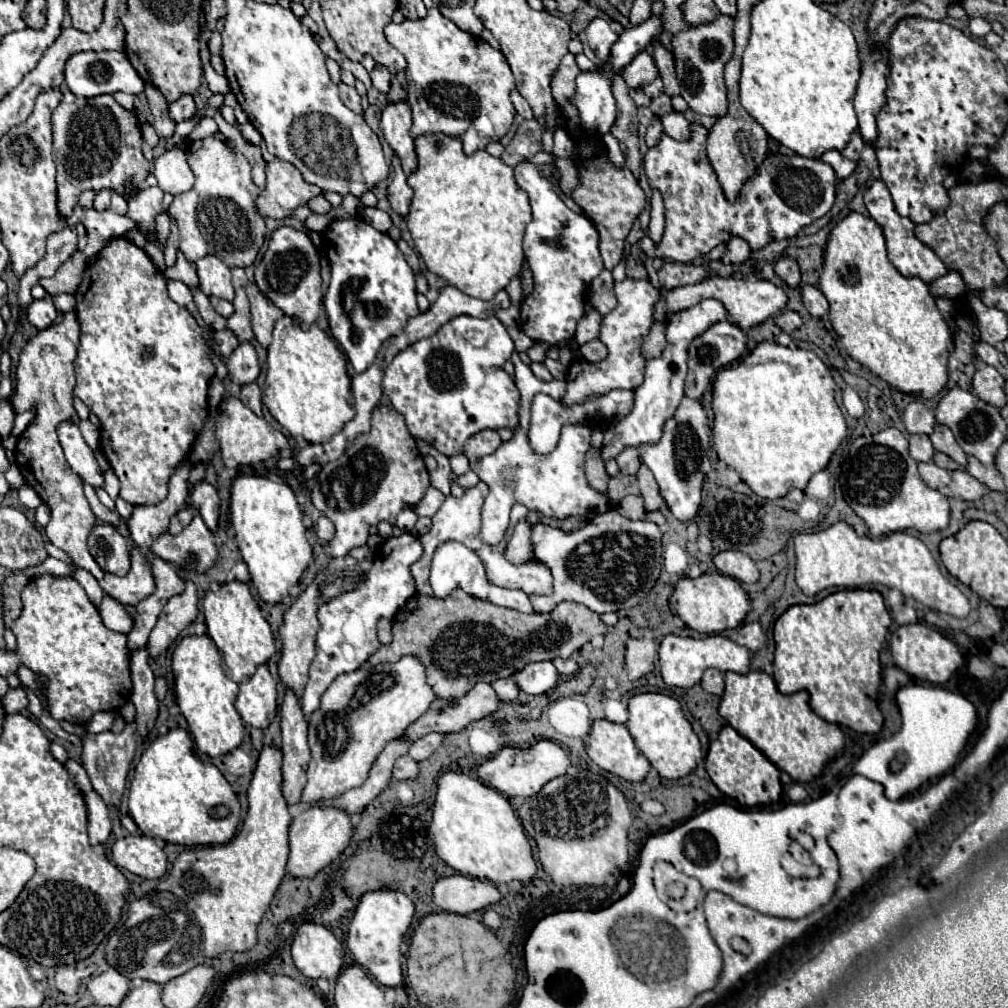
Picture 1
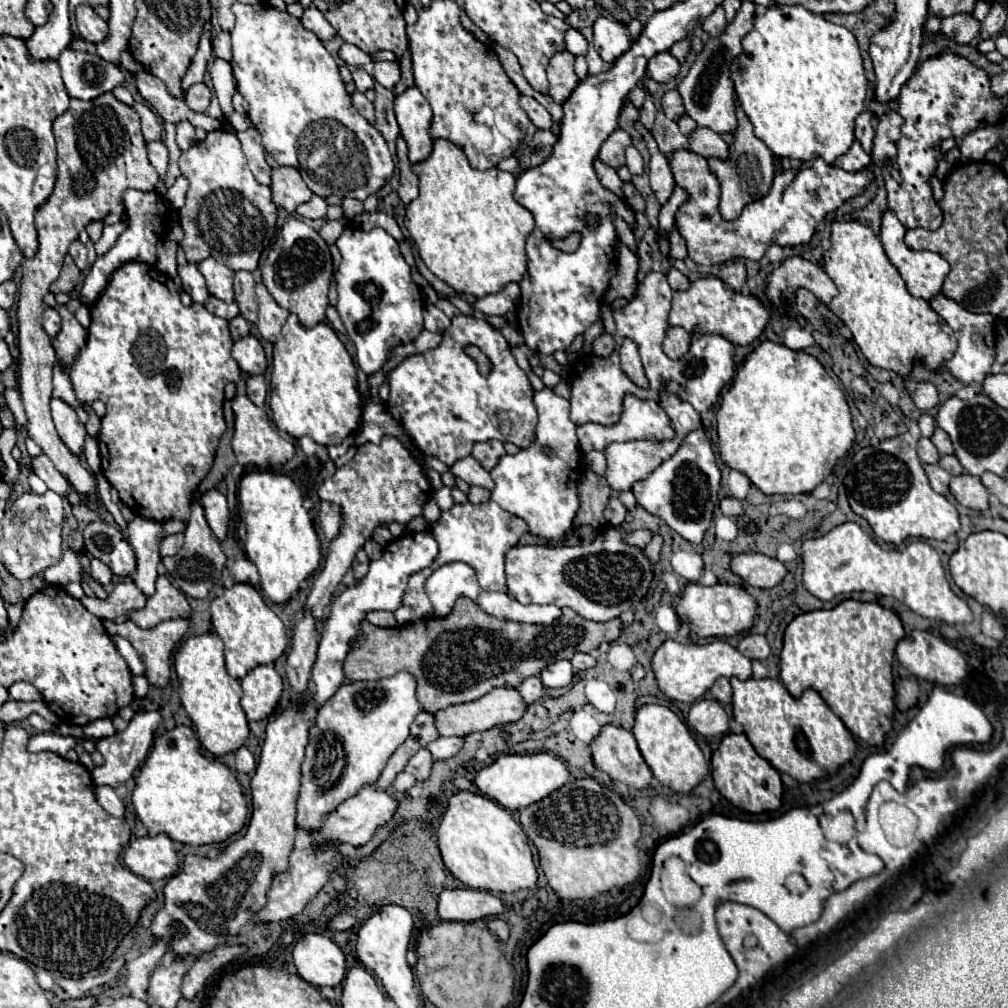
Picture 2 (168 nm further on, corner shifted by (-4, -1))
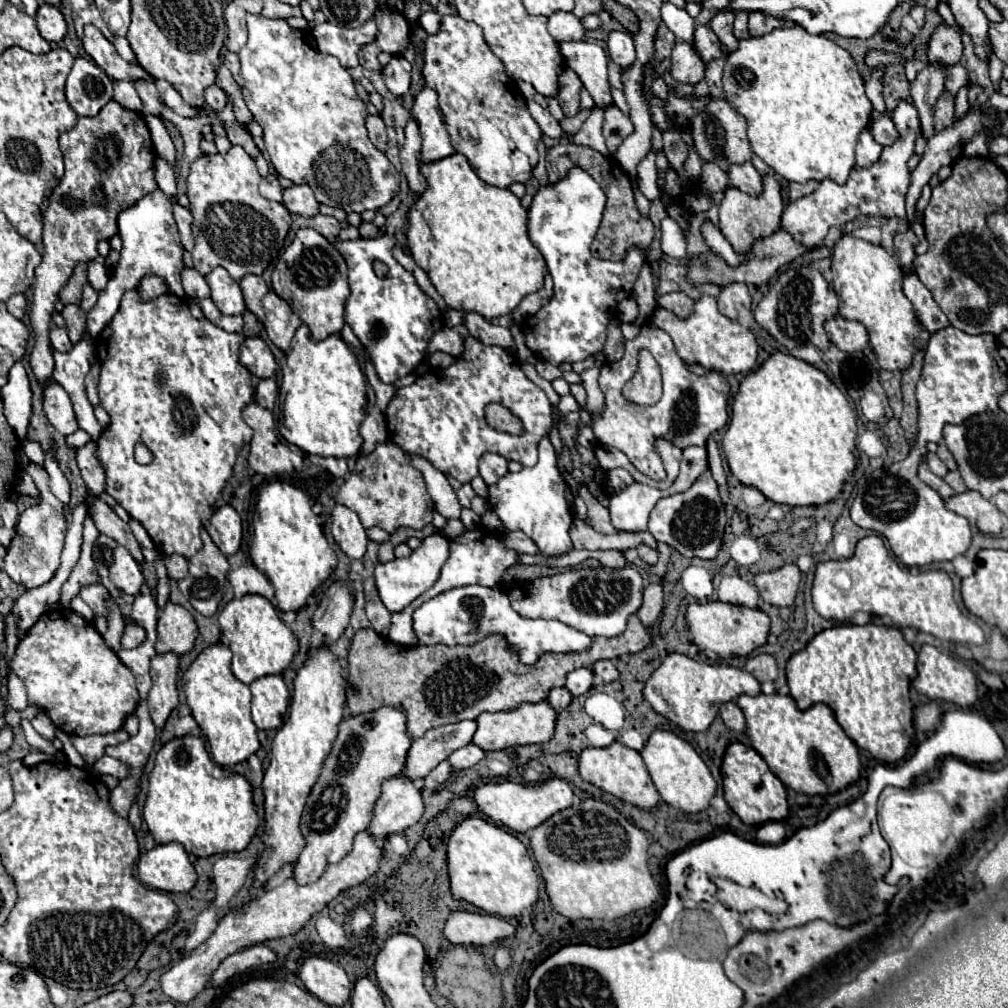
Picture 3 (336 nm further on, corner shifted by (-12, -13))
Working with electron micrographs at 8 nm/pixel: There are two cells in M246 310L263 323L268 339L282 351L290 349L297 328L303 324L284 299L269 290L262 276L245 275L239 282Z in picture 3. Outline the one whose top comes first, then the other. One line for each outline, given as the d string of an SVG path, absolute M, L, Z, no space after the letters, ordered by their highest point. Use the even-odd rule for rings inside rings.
M245 275L239 282L243 298L245 300L246 310L260 322L265 322L265 310L262 307L262 300L267 292L270 291L262 276Z
M272 290L263 297L262 307L266 316L263 327L268 339L282 351L288 351L297 328L303 324L303 321L295 315L288 303Z

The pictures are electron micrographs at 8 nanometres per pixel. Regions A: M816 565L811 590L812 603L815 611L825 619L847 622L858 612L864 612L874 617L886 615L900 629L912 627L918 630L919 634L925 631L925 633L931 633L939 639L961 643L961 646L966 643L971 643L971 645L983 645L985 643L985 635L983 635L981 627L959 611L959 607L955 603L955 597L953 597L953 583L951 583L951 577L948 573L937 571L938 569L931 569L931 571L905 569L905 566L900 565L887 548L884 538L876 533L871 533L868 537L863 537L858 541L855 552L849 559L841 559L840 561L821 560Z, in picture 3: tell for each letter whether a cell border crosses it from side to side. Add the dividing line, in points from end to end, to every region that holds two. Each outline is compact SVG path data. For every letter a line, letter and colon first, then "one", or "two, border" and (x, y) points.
A: one

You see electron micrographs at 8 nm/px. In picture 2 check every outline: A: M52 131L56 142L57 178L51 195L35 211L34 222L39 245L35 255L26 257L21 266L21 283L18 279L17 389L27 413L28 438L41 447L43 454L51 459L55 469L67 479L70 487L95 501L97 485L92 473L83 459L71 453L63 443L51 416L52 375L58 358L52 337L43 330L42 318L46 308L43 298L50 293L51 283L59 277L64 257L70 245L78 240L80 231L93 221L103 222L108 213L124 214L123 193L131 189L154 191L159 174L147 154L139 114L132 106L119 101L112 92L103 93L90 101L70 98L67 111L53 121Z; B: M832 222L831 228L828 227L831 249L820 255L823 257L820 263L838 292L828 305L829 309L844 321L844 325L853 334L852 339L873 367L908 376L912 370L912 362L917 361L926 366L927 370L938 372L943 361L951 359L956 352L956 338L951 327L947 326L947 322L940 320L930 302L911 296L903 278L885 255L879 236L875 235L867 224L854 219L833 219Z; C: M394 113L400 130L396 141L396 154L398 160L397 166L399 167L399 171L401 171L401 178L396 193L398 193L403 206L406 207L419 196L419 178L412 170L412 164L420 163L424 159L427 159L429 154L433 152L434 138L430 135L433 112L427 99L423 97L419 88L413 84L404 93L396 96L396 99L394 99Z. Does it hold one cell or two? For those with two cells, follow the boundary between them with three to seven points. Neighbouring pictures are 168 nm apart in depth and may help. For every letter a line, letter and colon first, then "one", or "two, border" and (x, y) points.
A: one
B: one
C: two, border (400, 134), (406, 144), (408, 159), (412, 163)

